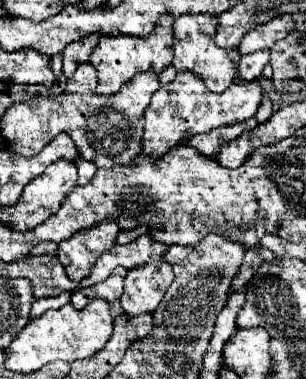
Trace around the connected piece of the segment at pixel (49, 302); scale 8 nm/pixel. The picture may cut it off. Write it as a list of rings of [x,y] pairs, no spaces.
[[[60,293],[60,297],[40,297],[32,303],[32,309],[30,309],[30,321],[40,317],[44,311],[48,309],[60,309],[62,305],[70,303],[70,293]]]

